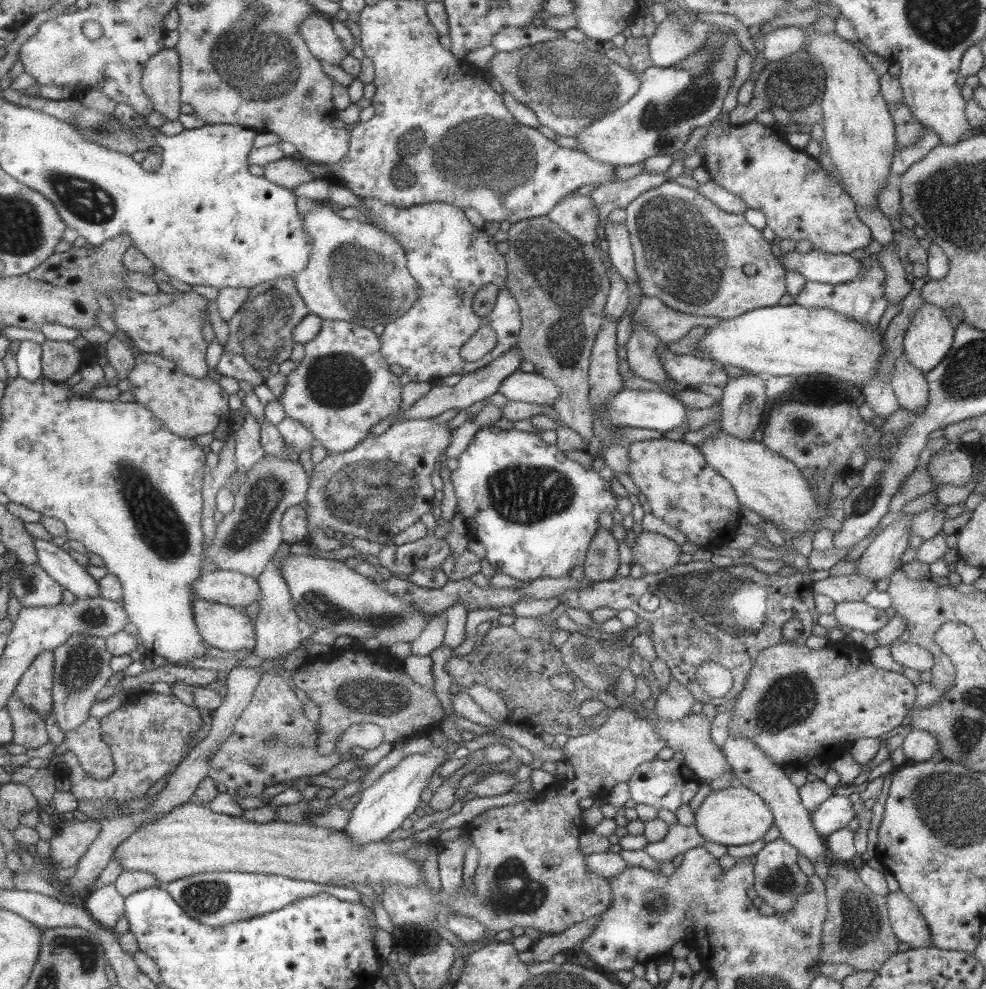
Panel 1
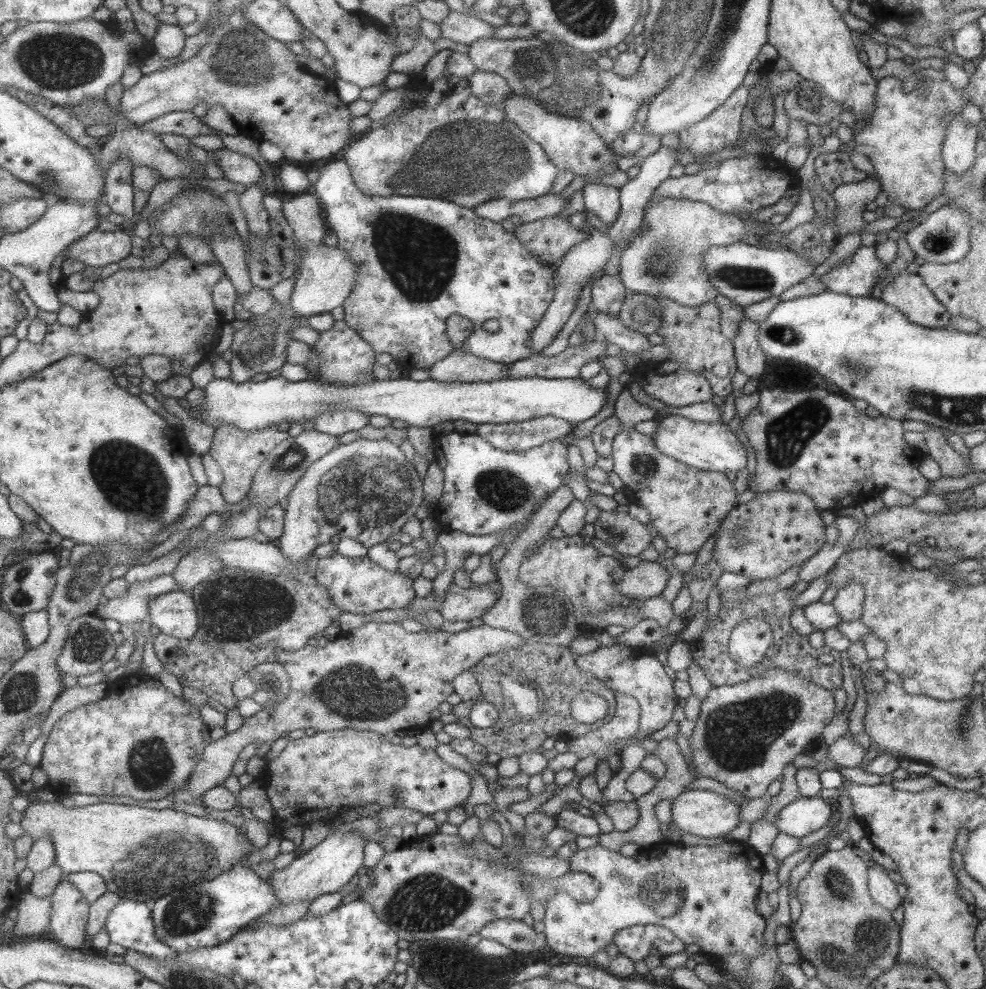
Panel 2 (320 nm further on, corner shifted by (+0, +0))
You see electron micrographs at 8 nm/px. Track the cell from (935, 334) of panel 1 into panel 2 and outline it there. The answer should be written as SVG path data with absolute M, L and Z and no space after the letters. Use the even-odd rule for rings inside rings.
M906 269L883 288L880 300L923 328L946 328L950 315L945 306L933 297L917 274Z

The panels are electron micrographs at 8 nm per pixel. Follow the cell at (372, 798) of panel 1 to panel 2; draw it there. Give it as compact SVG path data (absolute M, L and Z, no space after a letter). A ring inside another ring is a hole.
M353 830L339 833L339 835L329 835L319 845L295 857L288 866L274 869L268 882L275 895L275 904L271 909L287 903L313 901L319 895L340 892L347 888L349 878L357 875L357 870L363 866L363 846L367 842L361 837L362 833L362 831Z

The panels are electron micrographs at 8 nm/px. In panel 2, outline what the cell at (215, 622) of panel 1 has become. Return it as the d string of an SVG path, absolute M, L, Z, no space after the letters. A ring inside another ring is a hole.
M175 589L148 600L147 622L175 639L189 640L197 630L195 605L188 593Z

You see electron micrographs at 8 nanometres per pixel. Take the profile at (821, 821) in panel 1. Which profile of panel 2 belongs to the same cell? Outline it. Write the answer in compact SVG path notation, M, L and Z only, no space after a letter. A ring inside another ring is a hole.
M802 797L779 810L773 825L779 833L801 839L826 825L831 806L819 797Z

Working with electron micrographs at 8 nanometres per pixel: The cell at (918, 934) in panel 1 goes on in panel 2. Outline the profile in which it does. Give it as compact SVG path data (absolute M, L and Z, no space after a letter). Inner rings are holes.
M869 863L867 885L870 898L875 904L887 910L894 910L902 900L897 894L896 885L887 873L877 864Z

